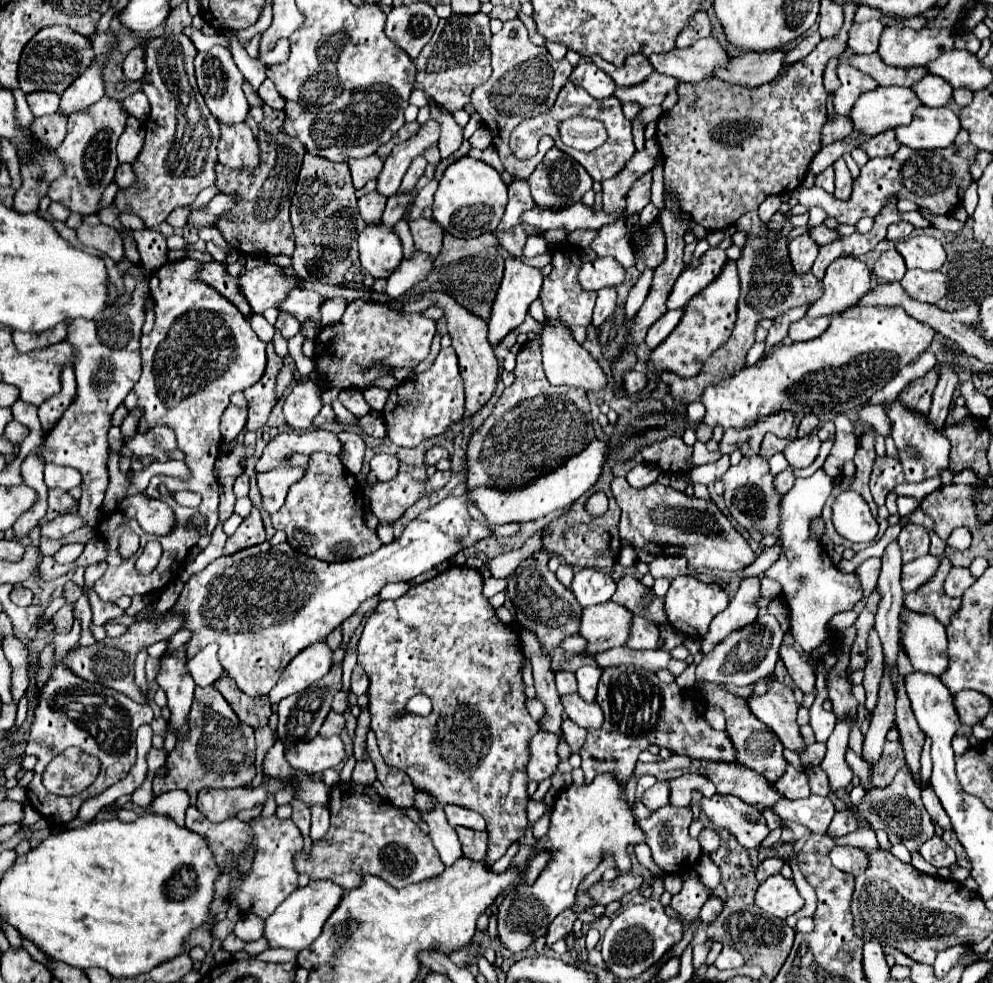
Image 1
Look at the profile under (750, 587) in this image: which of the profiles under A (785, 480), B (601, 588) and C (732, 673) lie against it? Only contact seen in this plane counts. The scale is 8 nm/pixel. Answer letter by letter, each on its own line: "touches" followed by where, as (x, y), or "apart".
A: apart
B: apart
C: touches (728, 634)

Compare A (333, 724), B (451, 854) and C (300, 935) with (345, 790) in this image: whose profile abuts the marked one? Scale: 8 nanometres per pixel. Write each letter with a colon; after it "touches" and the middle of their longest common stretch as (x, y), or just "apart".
A: apart
B: touches (437, 850)
C: touches (329, 881)

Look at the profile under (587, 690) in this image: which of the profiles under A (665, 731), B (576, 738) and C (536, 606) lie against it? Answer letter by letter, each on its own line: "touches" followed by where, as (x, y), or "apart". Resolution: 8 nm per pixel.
A: touches (597, 685)
B: apart
C: apart

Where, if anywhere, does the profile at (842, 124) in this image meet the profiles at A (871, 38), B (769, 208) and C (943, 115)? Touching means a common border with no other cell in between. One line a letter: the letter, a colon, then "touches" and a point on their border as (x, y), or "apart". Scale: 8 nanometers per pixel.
A: apart
B: apart
C: apart

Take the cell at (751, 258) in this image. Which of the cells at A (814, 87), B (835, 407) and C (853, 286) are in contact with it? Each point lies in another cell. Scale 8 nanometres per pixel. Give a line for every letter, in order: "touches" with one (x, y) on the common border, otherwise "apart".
A: touches (744, 213)
B: touches (718, 382)
C: touches (821, 293)

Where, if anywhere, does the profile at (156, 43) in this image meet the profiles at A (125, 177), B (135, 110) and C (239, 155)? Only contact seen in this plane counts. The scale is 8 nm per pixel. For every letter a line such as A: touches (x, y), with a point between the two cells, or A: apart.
A: touches (132, 181)
B: touches (148, 102)
C: touches (217, 140)

